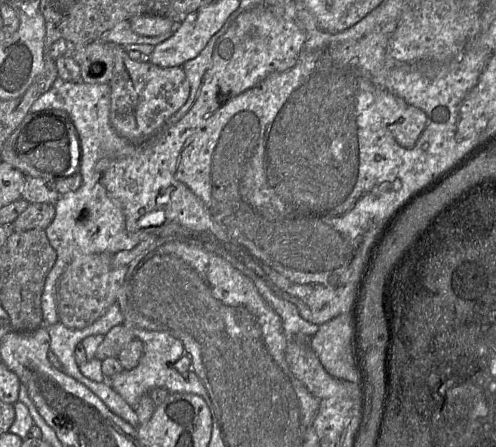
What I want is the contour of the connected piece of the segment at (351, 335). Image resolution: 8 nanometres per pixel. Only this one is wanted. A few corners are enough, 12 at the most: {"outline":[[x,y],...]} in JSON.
{"outline":[[353,311],[319,326],[311,347],[332,377],[361,383]]}

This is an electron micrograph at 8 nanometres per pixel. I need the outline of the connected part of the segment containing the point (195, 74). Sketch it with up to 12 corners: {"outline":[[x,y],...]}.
{"outline":[[215,33],[195,58],[181,66],[190,84],[185,104],[167,120],[180,120],[194,104],[210,68]]}

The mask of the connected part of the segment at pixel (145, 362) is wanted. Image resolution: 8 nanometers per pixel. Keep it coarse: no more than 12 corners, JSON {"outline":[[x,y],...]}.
{"outline":[[132,328],[138,365],[108,379],[132,408],[153,388],[202,397],[183,343],[164,331]]}

